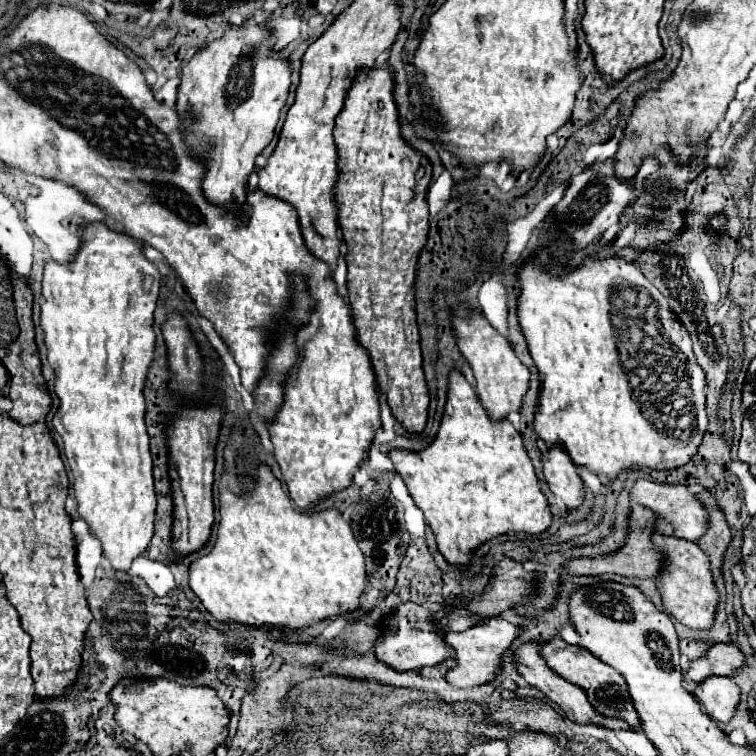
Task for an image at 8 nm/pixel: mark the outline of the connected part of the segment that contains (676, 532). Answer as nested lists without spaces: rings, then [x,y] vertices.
[[[637,479],[629,495],[631,495],[633,503],[649,507],[655,513],[657,533],[681,537],[687,541],[699,541],[699,537],[705,533],[707,513],[705,513],[703,505],[699,503],[699,499],[687,491],[687,487],[683,487],[683,485],[661,485],[661,483],[653,483],[647,479]]]

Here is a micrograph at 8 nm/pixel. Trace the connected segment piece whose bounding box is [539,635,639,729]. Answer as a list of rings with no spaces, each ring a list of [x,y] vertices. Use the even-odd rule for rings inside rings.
[[[559,635],[545,641],[545,643],[539,643],[539,653],[541,657],[547,661],[547,665],[559,673],[563,679],[567,679],[569,683],[575,683],[579,687],[583,687],[589,695],[589,701],[591,705],[597,707],[599,713],[607,715],[607,717],[615,717],[615,719],[623,719],[627,721],[627,725],[631,729],[635,729],[639,725],[639,717],[637,717],[637,711],[633,707],[633,701],[629,697],[629,691],[627,691],[627,683],[625,679],[621,677],[621,673],[617,673],[613,667],[605,665],[603,661],[599,661],[593,653],[589,653],[587,649],[583,647],[577,647],[577,645],[569,645],[567,641],[563,641]]]

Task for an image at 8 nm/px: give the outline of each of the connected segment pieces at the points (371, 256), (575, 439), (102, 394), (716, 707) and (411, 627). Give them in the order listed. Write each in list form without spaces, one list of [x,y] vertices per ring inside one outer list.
[[[389,63],[357,71],[333,135],[341,165],[341,181],[337,181],[339,225],[349,247],[345,253],[347,287],[357,339],[371,355],[377,383],[387,393],[391,413],[407,431],[421,433],[427,421],[429,391],[421,367],[413,285],[417,255],[429,231],[427,187],[433,169],[431,161],[401,135]]]
[[[543,247],[539,253],[529,257],[517,273],[519,283],[519,297],[517,297],[517,319],[521,325],[521,331],[525,335],[529,353],[535,361],[535,367],[539,371],[541,381],[541,393],[539,393],[539,405],[535,413],[535,431],[547,445],[561,445],[573,459],[573,463],[583,465],[591,469],[593,473],[603,473],[607,479],[615,479],[623,469],[631,465],[647,465],[653,469],[673,469],[679,465],[685,465],[697,451],[703,433],[707,429],[707,413],[705,413],[705,373],[697,365],[693,349],[691,349],[691,337],[685,331],[685,327],[677,321],[677,317],[671,313],[667,299],[657,291],[653,283],[645,279],[645,275],[639,271],[635,263],[627,263],[623,257],[607,257],[607,259],[593,259],[587,257],[579,267],[567,271],[565,275],[551,275],[547,273],[547,265],[551,259],[551,249]]]
[[[93,221],[93,223],[85,223],[79,227],[81,233],[81,245],[77,255],[73,257],[73,261],[67,263],[57,263],[57,261],[49,261],[45,265],[45,273],[43,273],[43,301],[41,303],[41,317],[39,317],[39,325],[45,333],[45,347],[47,347],[47,359],[49,365],[55,371],[55,393],[61,399],[59,411],[53,417],[53,425],[57,429],[57,433],[63,437],[65,443],[65,455],[67,455],[67,463],[73,471],[75,483],[75,499],[79,503],[79,515],[89,523],[91,531],[99,537],[101,545],[103,545],[103,553],[105,557],[111,561],[113,569],[119,571],[127,571],[131,567],[131,561],[141,555],[151,537],[153,537],[153,517],[155,517],[155,489],[153,489],[153,465],[151,465],[151,453],[149,453],[149,435],[147,435],[147,427],[145,427],[145,397],[143,397],[143,389],[145,389],[145,381],[147,381],[147,373],[149,367],[153,363],[153,347],[155,347],[155,333],[151,331],[151,323],[153,323],[153,309],[155,309],[155,301],[157,301],[157,293],[159,293],[159,269],[155,263],[151,263],[145,255],[143,255],[143,243],[133,239],[131,235],[125,233],[117,233],[113,229],[109,229],[105,223],[101,221]]]
[[[707,677],[695,687],[695,699],[705,707],[705,713],[721,723],[729,723],[741,695],[739,687],[729,677]]]
[[[403,603],[397,607],[395,613],[387,617],[385,623],[401,623],[401,627],[395,625],[385,625],[381,629],[381,635],[375,641],[375,657],[377,661],[393,667],[395,671],[409,671],[409,669],[419,669],[427,665],[439,665],[445,659],[453,657],[453,651],[441,641],[445,631],[435,627],[435,621],[445,617],[443,611],[431,613],[429,609],[417,605],[417,603]]]

